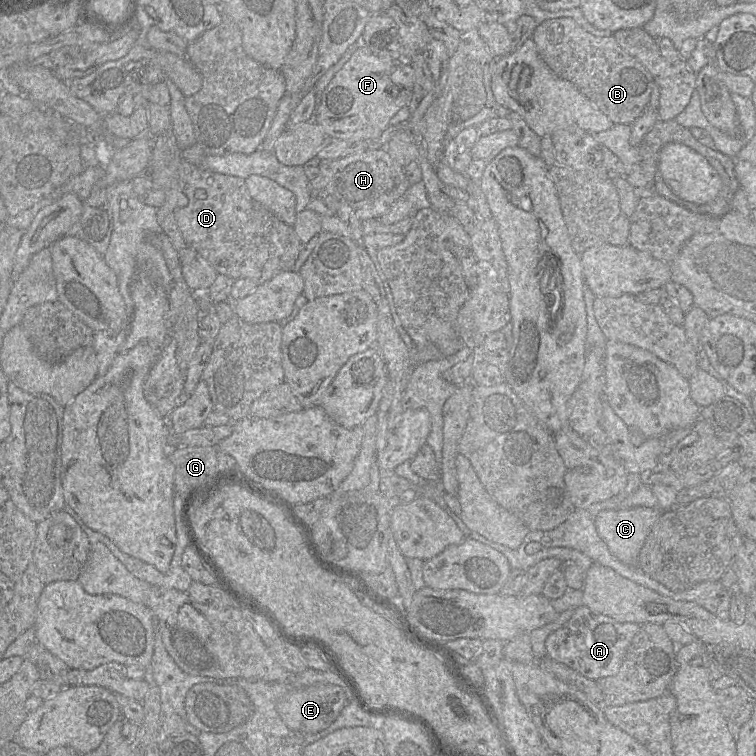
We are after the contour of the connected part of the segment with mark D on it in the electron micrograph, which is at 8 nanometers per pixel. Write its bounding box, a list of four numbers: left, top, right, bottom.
[174,159,303,284]

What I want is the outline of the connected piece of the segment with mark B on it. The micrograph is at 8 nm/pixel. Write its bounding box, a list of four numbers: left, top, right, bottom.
[531,17,654,125]

